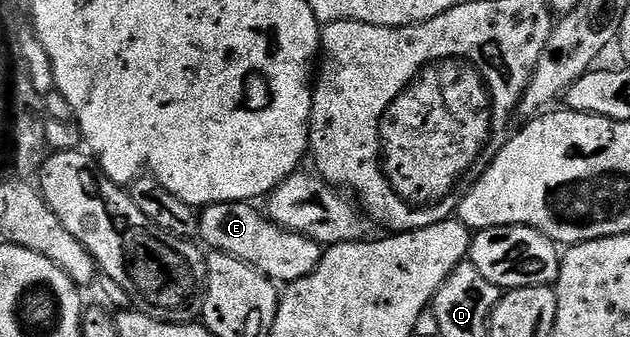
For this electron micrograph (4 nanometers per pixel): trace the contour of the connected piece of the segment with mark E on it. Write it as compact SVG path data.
M247 202L213 203L204 208L199 215L200 242L213 251L241 259L278 285L294 283L312 273L321 260L322 244L280 227L264 210L256 211L253 207L256 206L252 202Z

